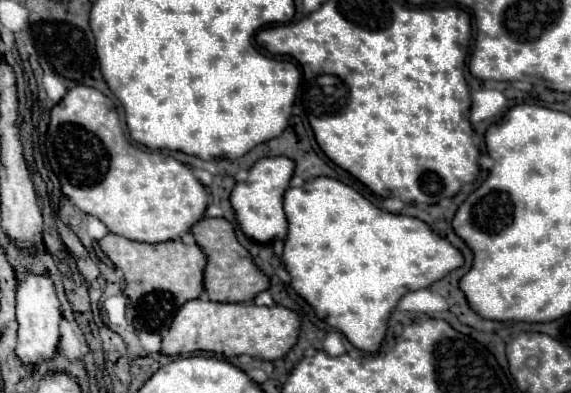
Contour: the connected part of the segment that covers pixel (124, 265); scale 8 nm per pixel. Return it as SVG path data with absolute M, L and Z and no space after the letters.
M107 233L103 239L99 239L99 247L113 261L113 265L123 271L123 295L129 299L127 319L131 325L139 327L137 331L153 331L163 335L169 329L179 307L185 301L201 297L203 293L205 255L197 245L185 245L181 241L149 245Z

